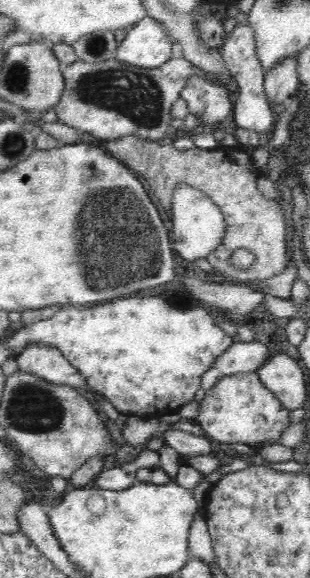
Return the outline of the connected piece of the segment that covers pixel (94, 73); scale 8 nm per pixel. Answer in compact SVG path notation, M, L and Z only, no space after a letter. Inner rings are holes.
M179 55L157 68L140 68L112 59L96 63L76 61L63 65L61 72L65 83L63 96L51 108L58 115L57 121L107 141L125 136L153 142L166 139L168 128L175 119L172 107L180 99L185 82L192 74L200 74L222 86L212 72L194 66Z

